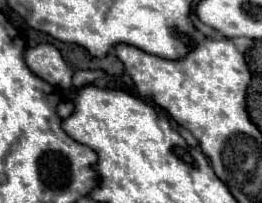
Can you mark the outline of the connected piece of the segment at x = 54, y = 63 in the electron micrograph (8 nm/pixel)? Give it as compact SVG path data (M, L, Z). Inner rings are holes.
M40 43L36 47L30 47L24 51L24 61L30 67L32 73L36 73L46 83L58 87L58 89L70 89L72 83L72 69L62 59L60 51L54 45Z

